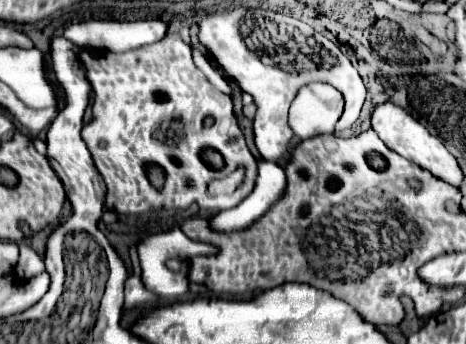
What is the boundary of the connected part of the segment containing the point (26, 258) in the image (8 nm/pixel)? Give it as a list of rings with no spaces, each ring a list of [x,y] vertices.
[[[20,243],[20,261],[16,267],[16,275],[22,279],[30,279],[42,271],[44,271],[42,257],[28,243]]]

